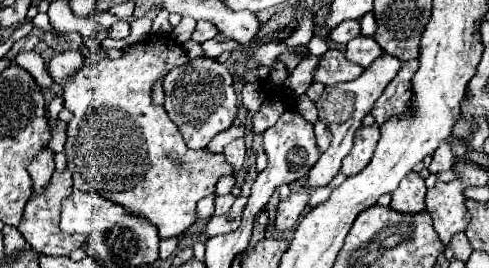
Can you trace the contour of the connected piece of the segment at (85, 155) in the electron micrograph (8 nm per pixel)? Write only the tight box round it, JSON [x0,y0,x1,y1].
[63,34,233,240]

